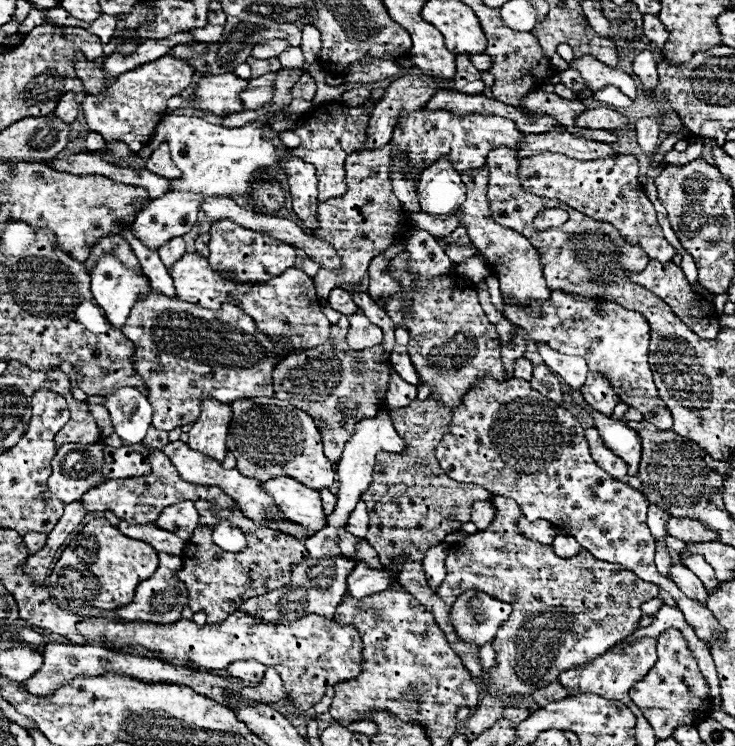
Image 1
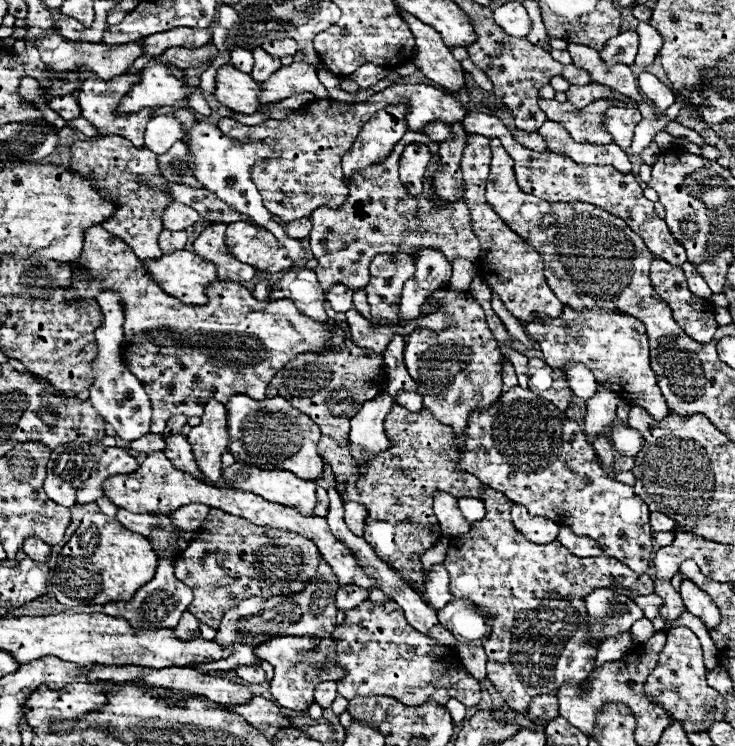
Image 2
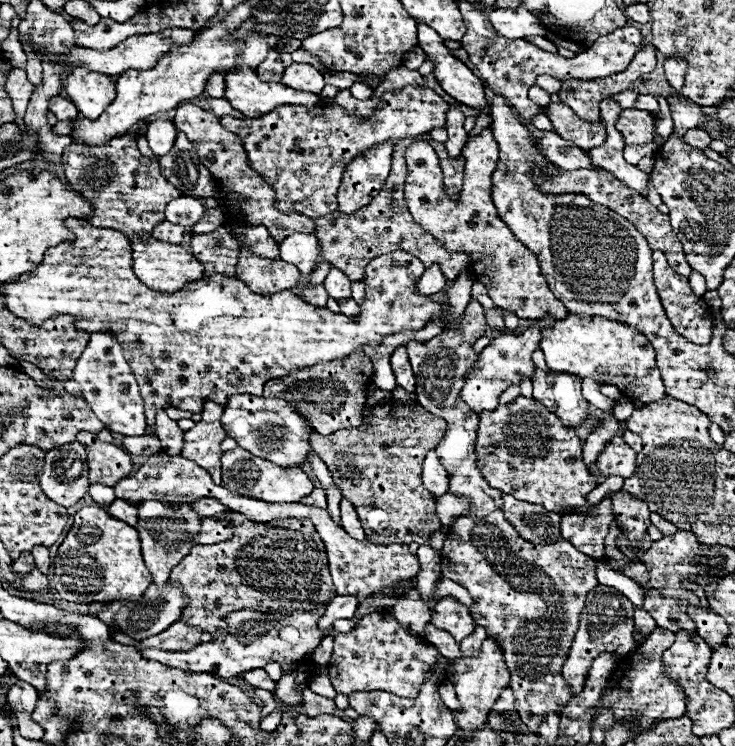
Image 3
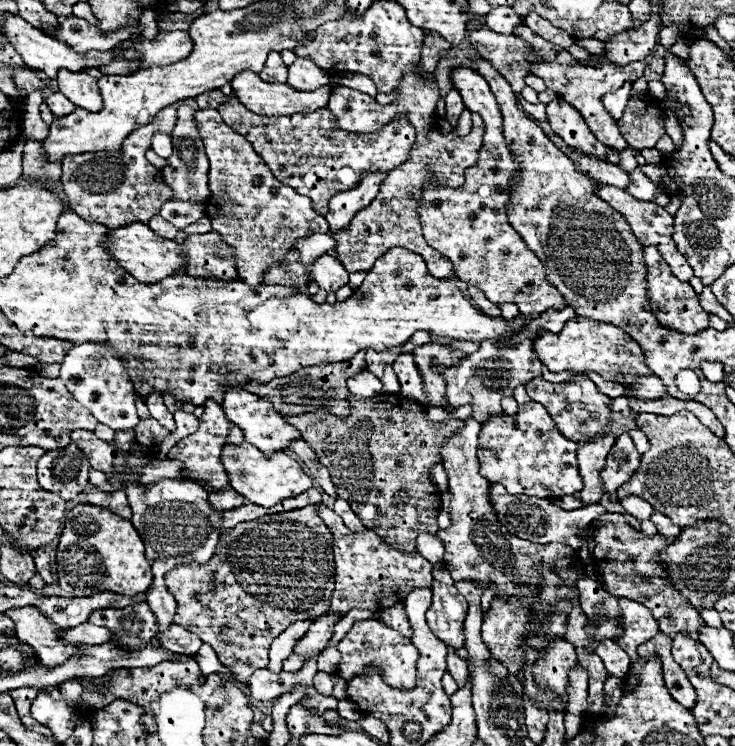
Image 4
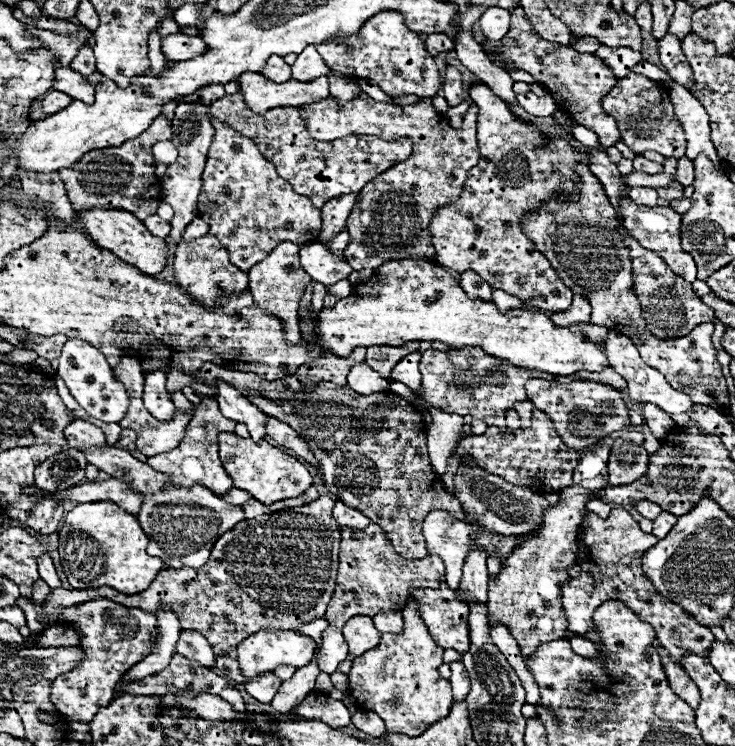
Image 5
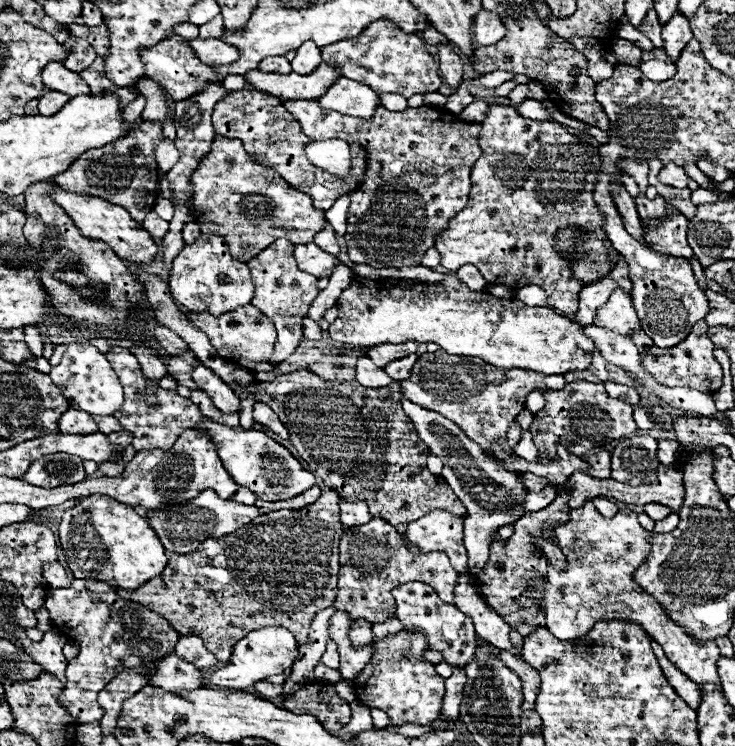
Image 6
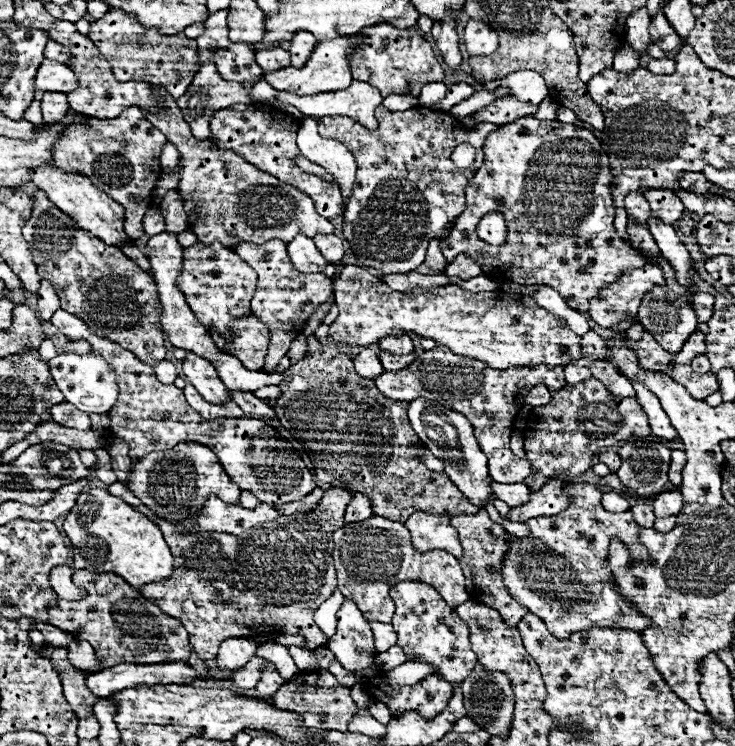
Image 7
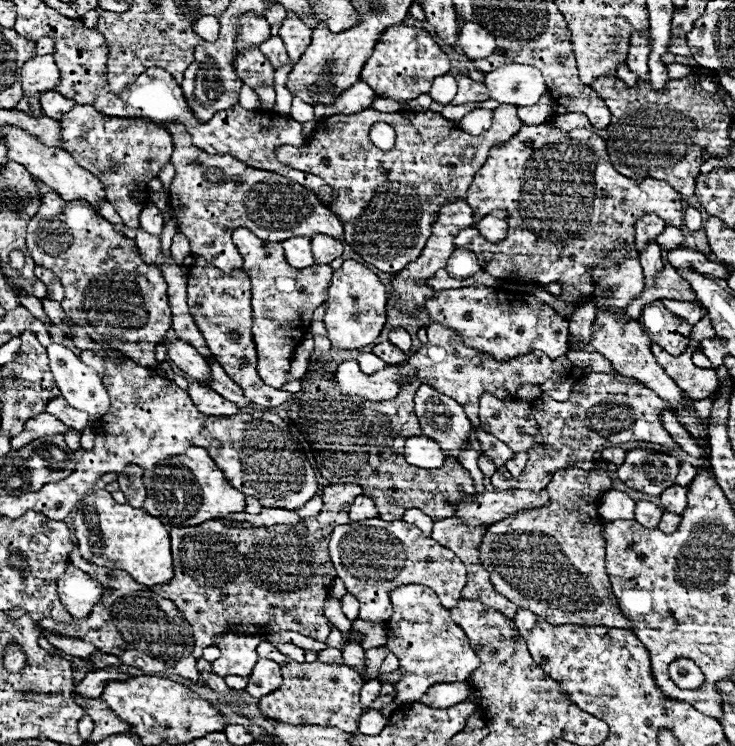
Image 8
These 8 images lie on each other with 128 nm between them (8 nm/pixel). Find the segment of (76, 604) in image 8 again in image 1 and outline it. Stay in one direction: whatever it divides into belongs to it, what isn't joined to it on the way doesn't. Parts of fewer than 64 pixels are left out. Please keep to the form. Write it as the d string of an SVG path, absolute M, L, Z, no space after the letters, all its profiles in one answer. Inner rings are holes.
M30 532L30 534L24 536L24 542L26 542L26 548L28 548L30 554L36 554L38 550L42 550L46 540L48 540L48 536L42 536L38 532Z

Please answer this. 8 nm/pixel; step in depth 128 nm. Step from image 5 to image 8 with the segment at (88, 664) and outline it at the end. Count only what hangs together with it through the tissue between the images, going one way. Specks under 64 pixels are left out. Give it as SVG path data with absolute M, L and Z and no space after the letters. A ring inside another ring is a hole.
M78 548L70 554L70 562L76 568L82 568L82 572L86 572L92 580L98 580L102 584L104 588L102 598L92 608L86 620L58 622L58 620L46 618L38 622L40 630L48 630L48 632L56 632L62 636L72 636L72 638L90 642L98 650L118 656L122 664L140 668L144 672L168 672L168 674L178 674L190 680L198 680L198 672L194 668L192 644L184 644L184 640L192 640L190 624L184 620L182 612L170 600L160 598L148 586L134 582L122 570L100 568L86 562L78 554Z

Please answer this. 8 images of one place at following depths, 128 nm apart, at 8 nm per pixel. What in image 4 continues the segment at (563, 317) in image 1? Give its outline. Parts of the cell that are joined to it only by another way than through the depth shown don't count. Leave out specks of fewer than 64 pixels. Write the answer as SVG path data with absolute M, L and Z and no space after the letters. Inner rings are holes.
M574 316L566 322L566 326L558 332L546 332L534 340L534 352L542 364L550 368L550 372L596 372L604 380L612 380L618 384L634 386L642 376L652 376L646 366L646 356L636 340L630 334L622 332L622 328L582 316Z

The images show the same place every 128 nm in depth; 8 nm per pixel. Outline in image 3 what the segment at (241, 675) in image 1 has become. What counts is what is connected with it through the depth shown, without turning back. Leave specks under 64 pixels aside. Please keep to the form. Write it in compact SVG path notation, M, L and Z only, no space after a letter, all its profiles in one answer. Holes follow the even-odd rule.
M254 670L254 672L244 672L242 676L244 676L244 680L246 680L246 682L250 684L250 686L274 692L274 686L276 686L276 682L274 682L274 680L270 680L270 676L266 674L266 670Z

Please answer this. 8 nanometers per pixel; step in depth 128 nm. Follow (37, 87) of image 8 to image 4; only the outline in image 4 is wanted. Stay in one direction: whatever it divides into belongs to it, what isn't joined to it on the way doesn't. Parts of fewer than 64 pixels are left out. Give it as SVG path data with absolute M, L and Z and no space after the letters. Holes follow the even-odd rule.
M58 70L58 88L60 92L78 108L86 108L88 112L102 110L102 96L98 92L98 78L86 72L70 72Z

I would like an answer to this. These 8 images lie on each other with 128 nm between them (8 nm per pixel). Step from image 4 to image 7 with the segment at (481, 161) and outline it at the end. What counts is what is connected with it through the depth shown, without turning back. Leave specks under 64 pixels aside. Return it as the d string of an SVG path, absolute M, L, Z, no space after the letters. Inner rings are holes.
M526 116L526 118L518 118L514 122L508 122L508 124L502 124L498 126L494 132L490 132L490 136L486 138L484 142L484 164L476 170L474 178L470 180L468 188L466 188L466 210L456 218L454 222L454 228L450 232L448 238L442 240L442 254L446 256L446 262L450 264L450 260L454 260L454 256L458 254L466 254L470 256L472 260L476 260L480 266L482 266L482 272L488 276L488 278L496 278L498 282L516 282L516 284L524 284L524 286L532 286L532 284L544 284L544 286L550 286L554 290L560 292L560 296L566 300L566 304L578 312L588 312L588 306L590 306L590 300L598 294L600 288L616 282L620 278L620 274L626 270L626 268L642 268L646 264L646 260L642 256L638 256L638 252L628 246L624 240L618 238L616 230L614 230L614 202L612 202L612 194L610 194L610 184L612 184L612 174L610 174L610 166L608 166L608 156L604 154L598 138L590 132L590 130L584 130L584 128L578 128L574 124L562 124L558 120L534 120L532 116ZM490 212L502 212L504 214L504 220L506 220L506 242L500 244L500 246L492 246L492 244L486 244L478 238L476 234L476 228L478 228L478 222L490 214Z

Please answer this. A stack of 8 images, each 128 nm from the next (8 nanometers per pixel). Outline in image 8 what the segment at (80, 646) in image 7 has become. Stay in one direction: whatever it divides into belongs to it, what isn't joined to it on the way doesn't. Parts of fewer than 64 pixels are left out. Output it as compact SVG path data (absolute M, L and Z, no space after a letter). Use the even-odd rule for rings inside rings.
M92 654L88 658L92 662L94 668L106 668L106 666L118 666L118 658L116 656L110 656L110 654Z

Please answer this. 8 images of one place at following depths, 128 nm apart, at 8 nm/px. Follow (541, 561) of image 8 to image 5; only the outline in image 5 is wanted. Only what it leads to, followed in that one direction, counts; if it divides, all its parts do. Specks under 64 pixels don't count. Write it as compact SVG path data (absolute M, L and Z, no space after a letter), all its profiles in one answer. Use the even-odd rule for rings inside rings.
M614 508L610 512L610 520L604 520L594 514L586 514L578 528L578 566L582 568L578 578L572 578L568 586L562 586L562 604L568 616L568 630L574 634L586 632L592 628L594 610L606 600L620 600L628 604L642 620L654 626L656 638L668 650L674 660L682 660L686 654L708 656L708 650L714 642L714 634L710 628L698 624L694 616L688 616L684 608L666 600L660 592L656 592L654 584L642 572L642 556L658 544L654 534L644 534L638 528L638 522L623 508Z

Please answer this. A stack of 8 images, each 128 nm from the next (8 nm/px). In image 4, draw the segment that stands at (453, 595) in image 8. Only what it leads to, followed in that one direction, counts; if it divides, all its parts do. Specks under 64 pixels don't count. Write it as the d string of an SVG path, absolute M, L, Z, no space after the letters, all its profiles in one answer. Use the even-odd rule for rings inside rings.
M320 504L318 516L330 528L330 534L334 536L334 564L336 564L336 588L330 600L330 610L346 614L352 608L366 608L372 612L390 608L398 602L402 602L414 588L418 586L430 586L432 582L432 564L420 556L420 552L400 552L396 548L390 548L376 532L350 532L342 518L338 514ZM336 646L334 648L326 648L318 656L318 670L334 674L336 666L338 666L338 660L340 660L340 652L336 650Z

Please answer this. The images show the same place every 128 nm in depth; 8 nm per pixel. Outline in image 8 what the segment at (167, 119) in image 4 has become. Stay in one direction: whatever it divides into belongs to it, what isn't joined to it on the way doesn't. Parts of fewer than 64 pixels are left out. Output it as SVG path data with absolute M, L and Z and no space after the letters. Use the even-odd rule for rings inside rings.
M74 106L66 116L62 116L62 150L70 152L74 160L98 176L102 180L104 190L106 190L106 200L116 208L116 212L122 216L124 224L128 228L140 228L138 216L142 208L148 204L148 188L146 182L156 178L166 162L170 162L172 156L172 136L164 130L158 128L152 120L146 118L114 118L114 116L104 116L94 106Z

